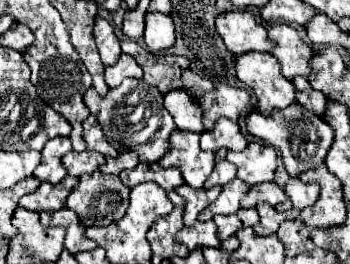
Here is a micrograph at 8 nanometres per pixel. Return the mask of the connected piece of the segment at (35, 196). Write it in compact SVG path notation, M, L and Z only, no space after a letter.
M70 175L66 179L62 179L58 185L40 183L40 187L34 193L24 195L20 199L20 207L30 209L30 211L56 211L56 209L62 209L66 205L68 195L76 187L76 183L78 183L78 179L70 177Z

